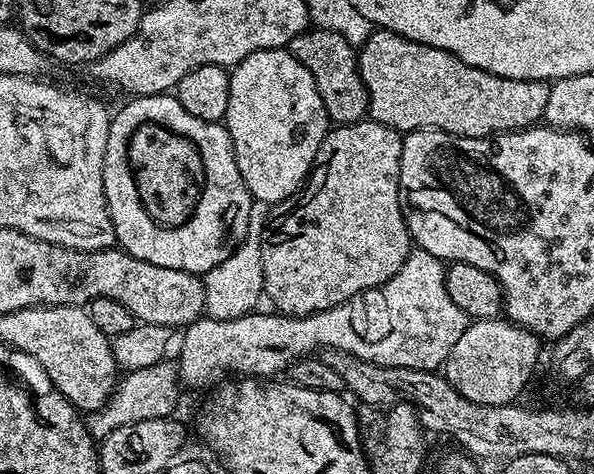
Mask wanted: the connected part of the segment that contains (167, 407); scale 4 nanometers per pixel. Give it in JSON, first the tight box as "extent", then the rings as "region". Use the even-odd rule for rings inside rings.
{"extent":[85,248,468,439],"region":[[[415,248],[408,255],[408,259],[404,263],[404,267],[400,267],[400,271],[396,271],[396,275],[392,275],[392,279],[388,279],[382,285],[377,285],[375,289],[366,289],[363,293],[357,293],[352,299],[348,299],[344,303],[340,303],[336,307],[332,307],[328,311],[320,311],[313,313],[307,317],[287,317],[277,311],[269,311],[270,313],[262,313],[263,311],[255,311],[244,317],[237,317],[232,321],[221,321],[209,315],[203,315],[190,325],[185,326],[182,337],[182,350],[178,353],[178,369],[170,362],[170,359],[163,359],[157,365],[152,367],[140,367],[136,371],[126,373],[119,380],[113,396],[107,401],[106,405],[96,412],[89,414],[85,418],[86,430],[90,432],[91,437],[101,439],[112,435],[112,431],[116,431],[116,427],[128,427],[132,423],[140,423],[144,419],[156,419],[157,417],[171,416],[175,411],[174,404],[178,401],[178,377],[190,389],[202,389],[205,385],[209,387],[217,386],[219,383],[225,382],[227,379],[270,379],[273,373],[289,370],[294,361],[299,361],[302,358],[311,356],[315,352],[314,345],[317,347],[325,347],[327,349],[339,349],[348,355],[354,355],[356,359],[364,359],[368,363],[376,363],[384,367],[408,367],[409,369],[428,369],[431,371],[437,370],[439,367],[445,366],[448,355],[452,351],[452,347],[456,347],[456,339],[460,339],[460,335],[464,335],[468,324],[468,318],[464,311],[460,311],[460,307],[456,307],[456,303],[452,301],[452,295],[448,293],[446,286],[446,271],[447,266],[436,255],[428,255],[428,251],[420,248]]]}

